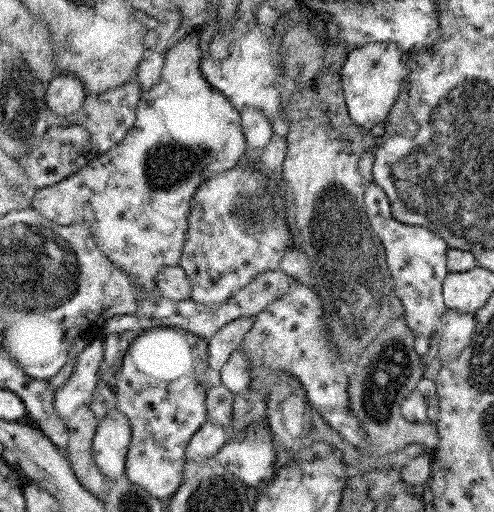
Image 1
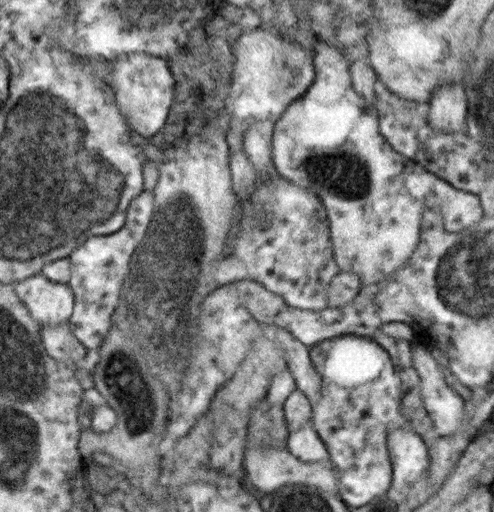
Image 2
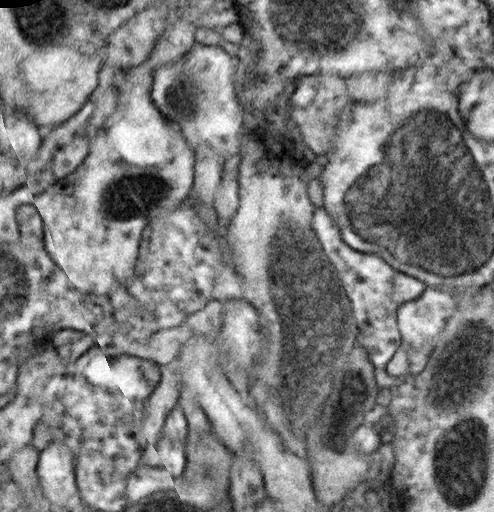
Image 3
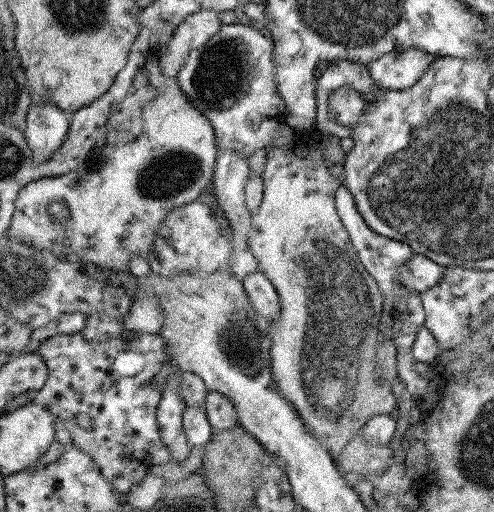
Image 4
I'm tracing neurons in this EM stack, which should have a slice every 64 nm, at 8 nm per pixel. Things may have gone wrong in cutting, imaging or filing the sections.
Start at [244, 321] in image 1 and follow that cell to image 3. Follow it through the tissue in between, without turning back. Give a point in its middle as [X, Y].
[159, 406]

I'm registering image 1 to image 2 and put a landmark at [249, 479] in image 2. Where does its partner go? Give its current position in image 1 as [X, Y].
[268, 471]

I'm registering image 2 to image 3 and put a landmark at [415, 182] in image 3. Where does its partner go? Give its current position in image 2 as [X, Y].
[52, 166]

